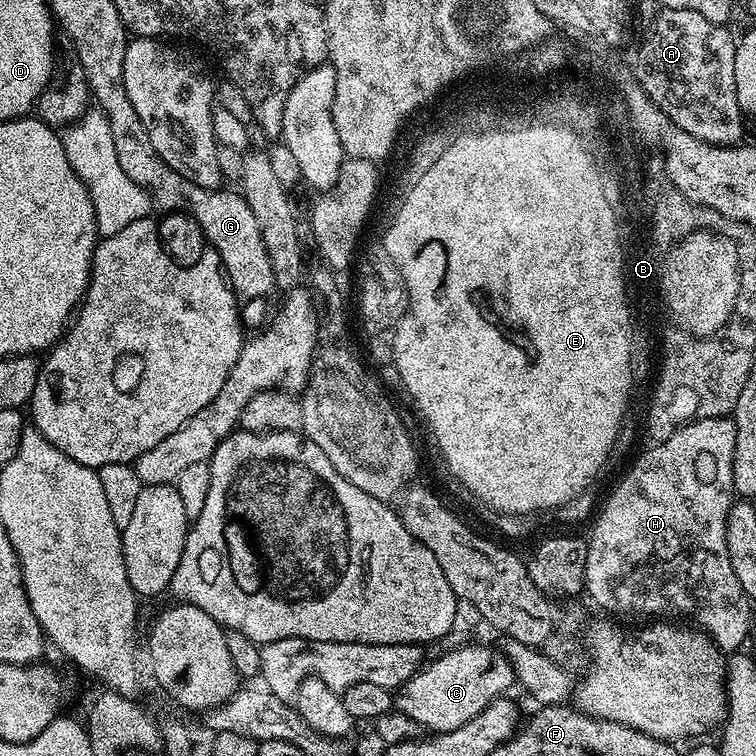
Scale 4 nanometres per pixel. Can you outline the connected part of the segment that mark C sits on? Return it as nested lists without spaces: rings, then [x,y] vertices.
[[[464,642],[453,652],[448,652],[438,660],[425,663],[423,669],[415,672],[408,681],[395,693],[394,708],[406,718],[418,722],[429,733],[449,732],[458,730],[458,726],[466,726],[470,718],[482,714],[486,706],[492,700],[499,700],[505,695],[508,687],[516,684],[516,675],[510,666],[510,662],[504,656],[503,651],[487,648],[484,644],[472,644],[476,642]]]

